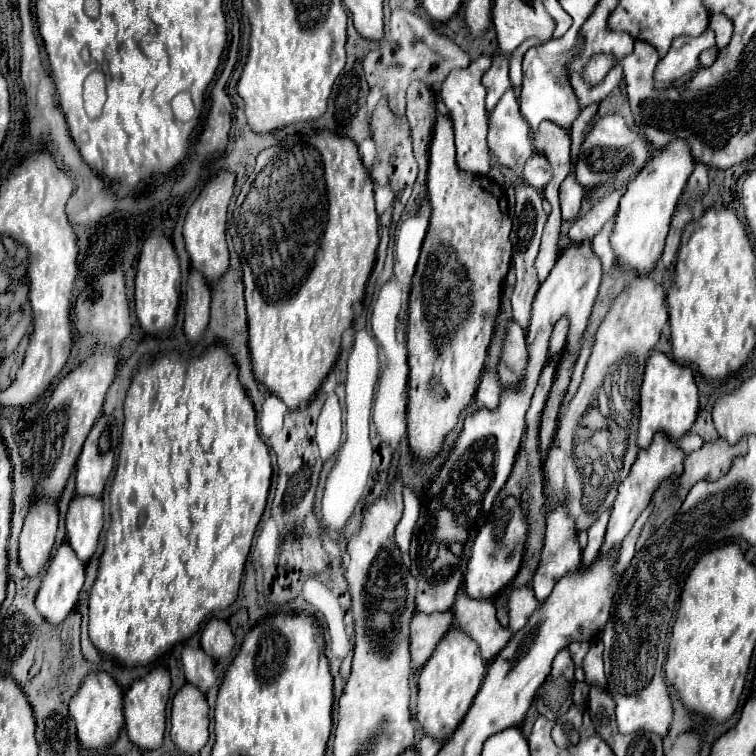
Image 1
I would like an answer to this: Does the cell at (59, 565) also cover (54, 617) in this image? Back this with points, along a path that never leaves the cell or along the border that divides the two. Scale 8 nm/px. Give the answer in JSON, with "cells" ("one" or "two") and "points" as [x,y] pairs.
{"cells":"one","points":[[54,600]]}

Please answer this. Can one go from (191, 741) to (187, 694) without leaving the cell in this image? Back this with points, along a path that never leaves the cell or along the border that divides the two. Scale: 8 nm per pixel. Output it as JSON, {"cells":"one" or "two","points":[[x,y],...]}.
{"cells":"one","points":[[192,732]]}

